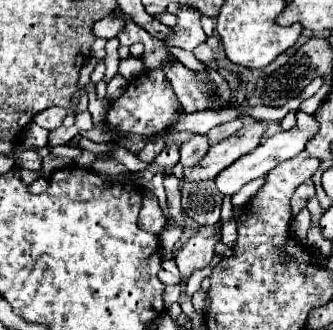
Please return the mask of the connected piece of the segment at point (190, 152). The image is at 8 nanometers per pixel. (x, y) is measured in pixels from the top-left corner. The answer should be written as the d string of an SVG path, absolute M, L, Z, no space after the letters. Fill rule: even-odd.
M196 134L190 142L180 146L180 162L182 162L182 166L198 164L198 160L206 154L208 148L210 148L208 146L208 138L202 136L202 134Z

